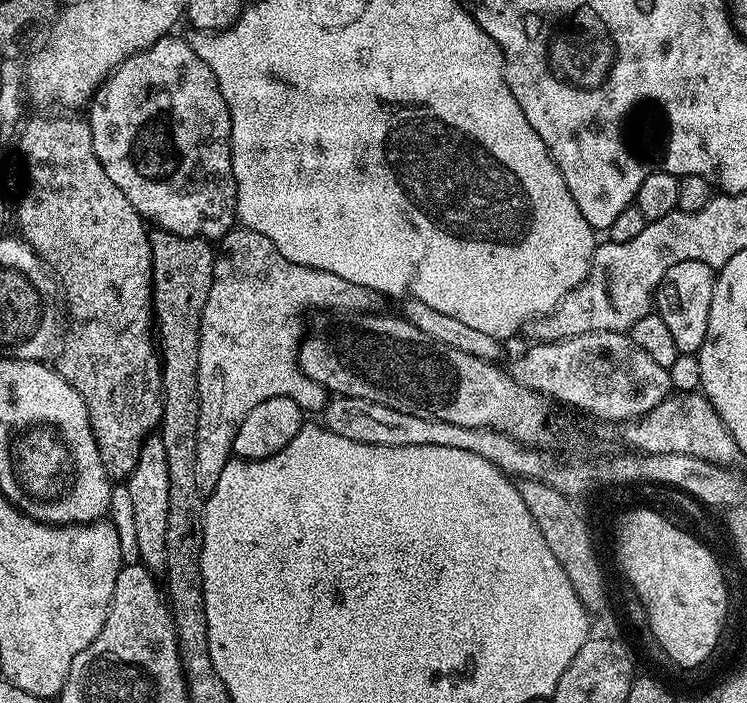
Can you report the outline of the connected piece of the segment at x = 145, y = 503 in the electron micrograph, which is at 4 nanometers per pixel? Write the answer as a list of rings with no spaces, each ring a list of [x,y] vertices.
[[[149,434],[144,437],[138,462],[134,470],[126,478],[128,484],[128,504],[132,507],[132,536],[136,539],[136,552],[139,563],[149,572],[159,573],[166,566],[166,521],[170,519],[170,470],[166,466],[166,446],[162,446],[159,434]]]

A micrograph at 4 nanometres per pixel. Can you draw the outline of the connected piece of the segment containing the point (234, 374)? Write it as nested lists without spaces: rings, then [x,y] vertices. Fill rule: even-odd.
[[[243,226],[233,227],[218,244],[219,255],[212,265],[212,285],[206,298],[206,306],[200,319],[200,341],[198,342],[198,394],[200,409],[198,410],[198,482],[205,494],[211,494],[222,470],[232,456],[234,434],[242,426],[242,418],[258,406],[258,402],[266,402],[266,398],[285,396],[298,402],[305,413],[323,413],[330,399],[323,386],[314,382],[300,369],[300,341],[306,324],[300,315],[307,308],[311,310],[347,310],[352,314],[364,314],[374,300],[369,288],[363,288],[354,282],[346,282],[346,278],[338,278],[338,274],[330,274],[324,270],[302,266],[298,262],[290,262],[266,238],[266,234],[258,234]]]

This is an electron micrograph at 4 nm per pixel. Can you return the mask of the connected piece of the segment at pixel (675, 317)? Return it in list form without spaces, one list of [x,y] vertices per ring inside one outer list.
[[[678,262],[666,270],[654,301],[655,315],[666,322],[670,338],[674,338],[677,353],[699,353],[706,338],[706,322],[710,314],[710,298],[714,298],[716,272],[706,262]]]

